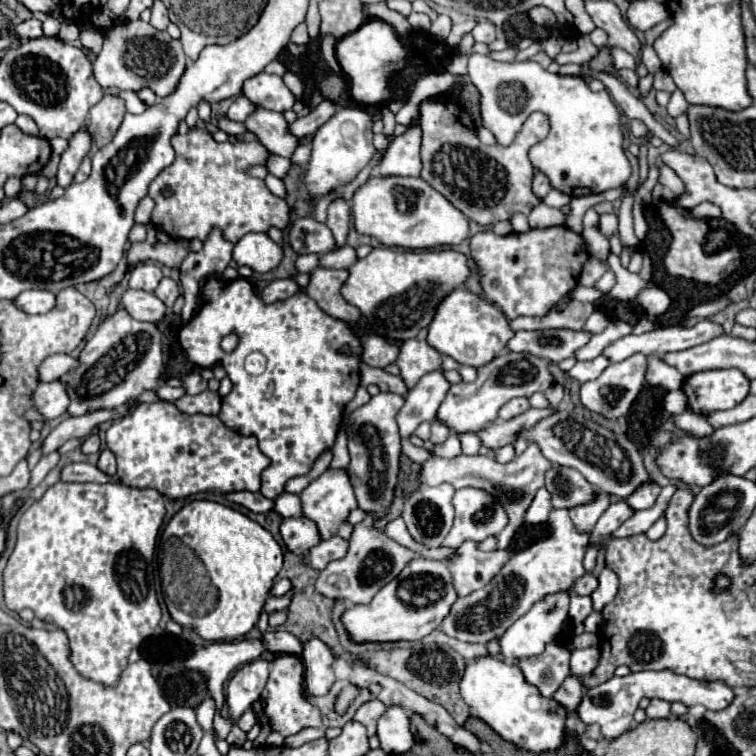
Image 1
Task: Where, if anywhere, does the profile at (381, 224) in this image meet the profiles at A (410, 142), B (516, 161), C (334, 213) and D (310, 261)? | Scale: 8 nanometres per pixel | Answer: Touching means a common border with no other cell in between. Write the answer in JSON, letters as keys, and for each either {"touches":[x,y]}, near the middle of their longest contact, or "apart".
{"A":{"touches":[397,175]},"B":{"touches":[445,198]},"C":{"touches":[350,215]},"D":"apart"}

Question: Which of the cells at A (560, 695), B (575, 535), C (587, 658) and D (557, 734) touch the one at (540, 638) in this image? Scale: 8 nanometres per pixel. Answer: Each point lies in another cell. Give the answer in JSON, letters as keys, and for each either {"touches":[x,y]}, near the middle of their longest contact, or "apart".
{"A":"apart","B":{"touches":[530,607]},"C":"apart","D":{"touches":[507,661]}}

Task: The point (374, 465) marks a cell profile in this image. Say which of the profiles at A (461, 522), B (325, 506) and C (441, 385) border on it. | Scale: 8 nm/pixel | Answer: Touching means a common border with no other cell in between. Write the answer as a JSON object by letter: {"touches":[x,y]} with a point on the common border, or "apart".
{"A":"apart","B":{"touches":[352,486]},"C":{"touches":[396,417]}}

